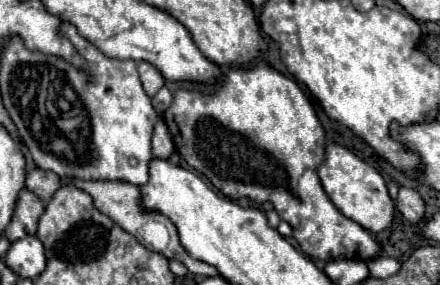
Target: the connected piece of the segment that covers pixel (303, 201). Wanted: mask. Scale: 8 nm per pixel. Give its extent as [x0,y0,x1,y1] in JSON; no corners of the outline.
[162,60,380,262]

